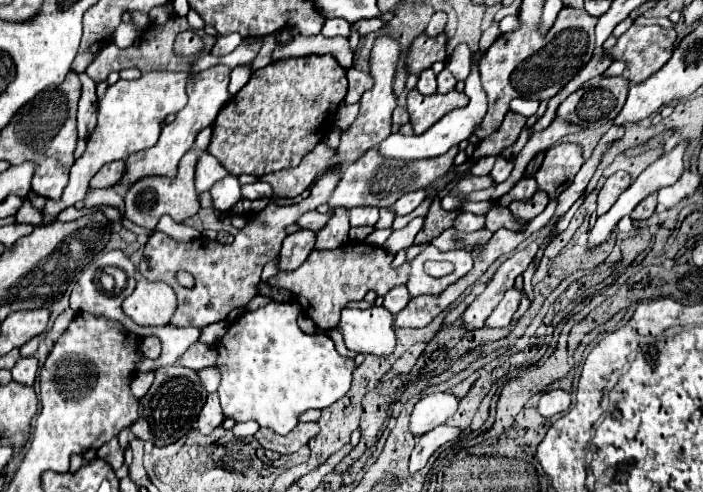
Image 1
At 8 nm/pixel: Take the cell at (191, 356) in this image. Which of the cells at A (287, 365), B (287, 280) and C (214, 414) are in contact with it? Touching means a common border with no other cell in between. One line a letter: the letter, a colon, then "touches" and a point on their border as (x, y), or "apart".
A: touches (216, 355)
B: apart
C: apart

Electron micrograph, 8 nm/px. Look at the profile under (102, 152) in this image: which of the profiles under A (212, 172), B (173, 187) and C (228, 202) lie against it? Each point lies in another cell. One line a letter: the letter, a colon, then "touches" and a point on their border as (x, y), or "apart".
A: apart
B: apart
C: apart

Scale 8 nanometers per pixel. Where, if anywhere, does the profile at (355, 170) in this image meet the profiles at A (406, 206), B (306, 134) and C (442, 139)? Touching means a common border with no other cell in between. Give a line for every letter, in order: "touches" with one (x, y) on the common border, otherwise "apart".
A: touches (408, 192)
B: apart
C: touches (413, 159)

